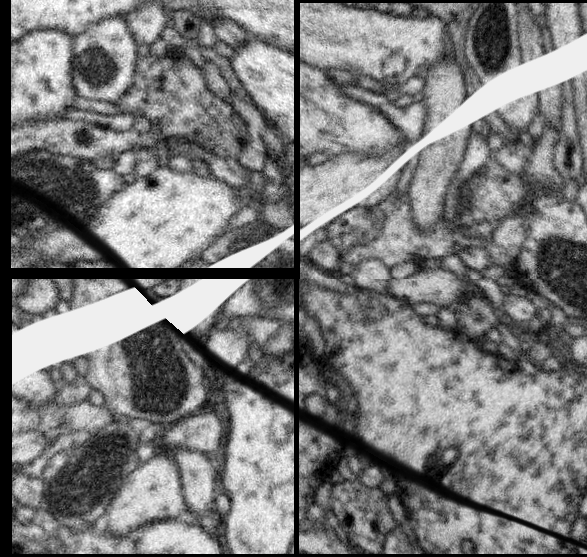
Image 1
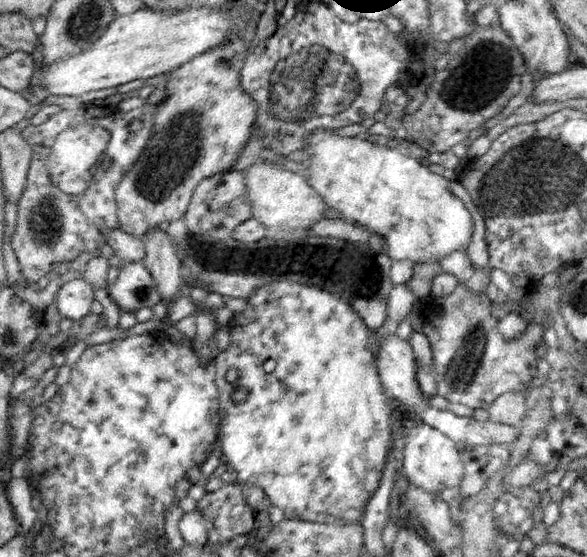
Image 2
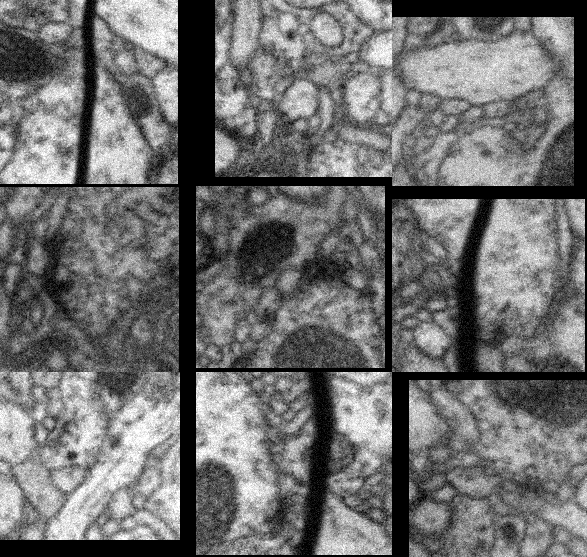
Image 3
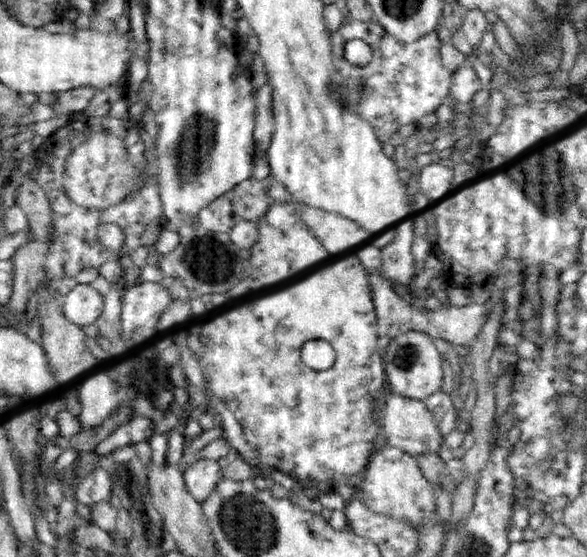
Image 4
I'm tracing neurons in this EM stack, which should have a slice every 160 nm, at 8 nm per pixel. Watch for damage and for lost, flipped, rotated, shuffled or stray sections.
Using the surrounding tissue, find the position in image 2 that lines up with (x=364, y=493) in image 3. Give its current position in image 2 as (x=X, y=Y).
(x=386, y=121)

